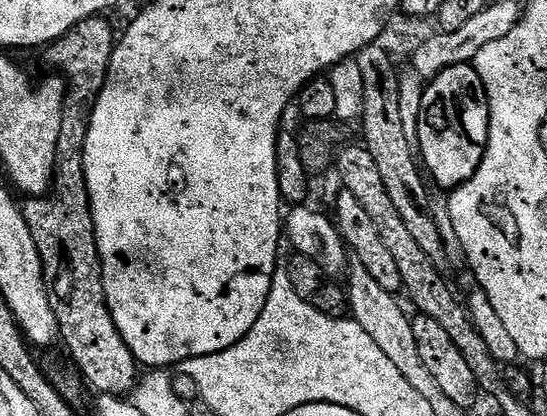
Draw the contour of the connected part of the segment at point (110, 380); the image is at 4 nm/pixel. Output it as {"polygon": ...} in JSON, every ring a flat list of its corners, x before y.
{"polygon":[[95,17,80,21,67,35,45,48,46,59,54,66,51,68,66,81,69,102,64,108,66,116,62,121,62,132,58,142,58,165,54,173,52,193,45,197,27,198,22,207,22,215,28,221,28,229,32,229,32,241,36,241,36,249,40,253,52,313,56,313,58,333,61,342,63,344,66,342,66,347,70,350,75,365,78,366,77,374,87,384,90,382,98,395,126,397,131,394,140,379,140,364,134,358,132,349,124,345,124,337,120,337,116,329,116,321,112,321,112,313,106,304,102,263,98,259,98,246,94,240,94,218,90,212,90,194,82,164,82,146,86,144,86,129,90,114,94,111,96,101,106,83,106,74,110,68,115,42,116,31,114,35,113,25,106,20,106,17]]}

